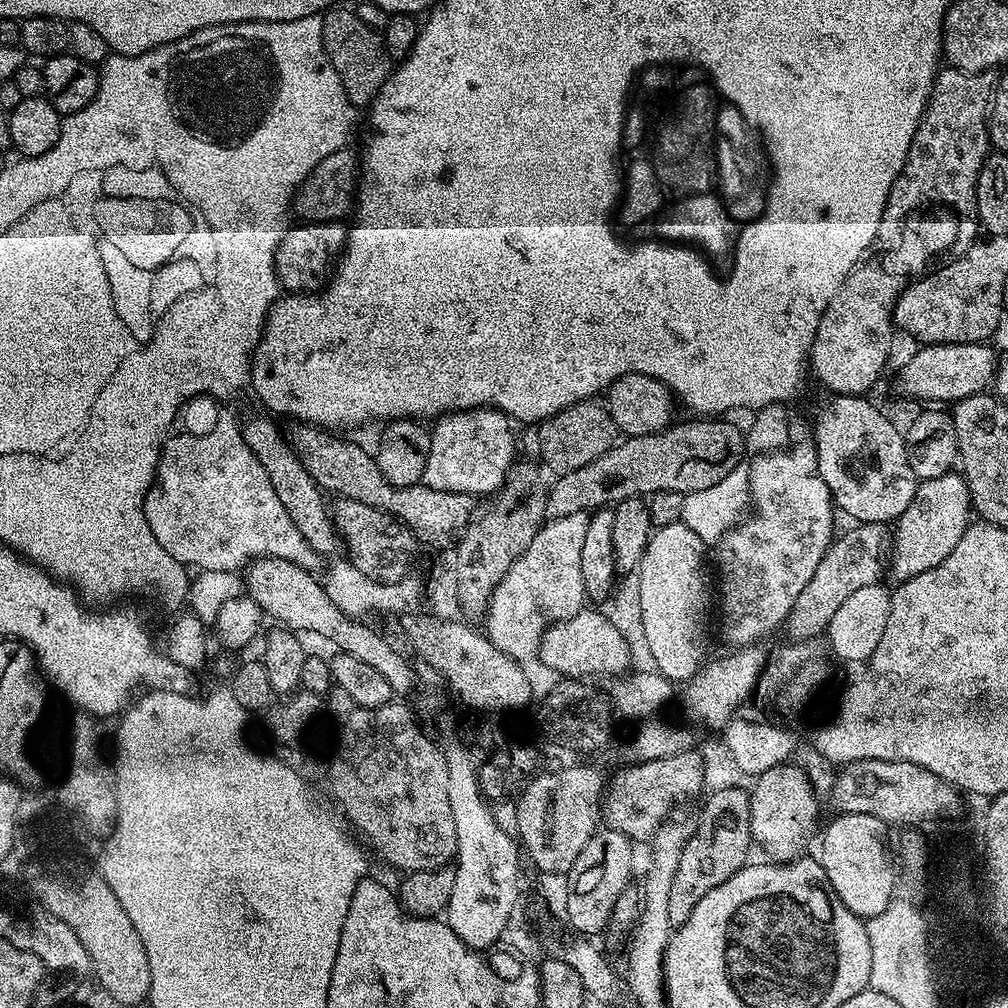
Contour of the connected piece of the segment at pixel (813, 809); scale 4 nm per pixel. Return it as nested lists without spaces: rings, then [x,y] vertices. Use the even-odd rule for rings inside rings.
[[[792,762],[782,763],[774,769],[755,777],[753,788],[750,788],[750,826],[752,839],[764,847],[769,861],[791,862],[805,855],[804,847],[816,828],[816,815],[820,808],[816,805],[818,793],[808,779],[803,767],[795,768]]]

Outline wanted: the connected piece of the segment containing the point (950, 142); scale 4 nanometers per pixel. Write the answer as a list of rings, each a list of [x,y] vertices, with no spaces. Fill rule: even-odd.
[[[951,66],[937,75],[932,97],[912,139],[904,168],[890,190],[885,221],[904,220],[912,208],[920,208],[923,204],[947,206],[961,221],[976,216],[978,178],[990,155],[988,113],[994,91],[992,78],[988,74],[960,72]]]

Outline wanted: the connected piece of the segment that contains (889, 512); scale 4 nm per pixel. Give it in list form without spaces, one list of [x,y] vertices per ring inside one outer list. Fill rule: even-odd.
[[[839,394],[833,395],[833,400],[828,400],[824,404],[824,408],[820,408],[816,412],[816,437],[814,437],[814,443],[816,446],[816,457],[818,458],[818,464],[820,466],[820,472],[824,475],[824,481],[826,486],[830,490],[835,507],[839,509],[841,513],[844,512],[848,516],[853,516],[853,521],[861,524],[866,523],[882,523],[888,524],[889,522],[895,522],[900,519],[900,515],[906,510],[906,506],[910,506],[910,502],[914,502],[914,494],[916,493],[916,485],[918,479],[914,474],[914,470],[911,469],[910,461],[907,458],[907,446],[905,444],[905,433],[896,429],[896,424],[883,412],[880,408],[875,408],[874,405],[868,401],[868,398],[864,396],[842,396]]]

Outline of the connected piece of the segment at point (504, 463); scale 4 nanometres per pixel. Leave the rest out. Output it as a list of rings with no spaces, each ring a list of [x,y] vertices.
[[[469,408],[439,417],[431,429],[432,446],[423,483],[435,492],[468,492],[477,498],[483,497],[483,492],[498,493],[514,468],[512,427],[513,421],[497,408]]]

